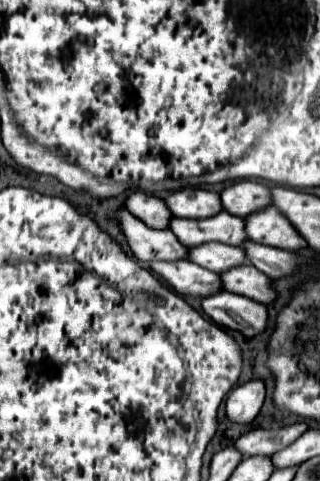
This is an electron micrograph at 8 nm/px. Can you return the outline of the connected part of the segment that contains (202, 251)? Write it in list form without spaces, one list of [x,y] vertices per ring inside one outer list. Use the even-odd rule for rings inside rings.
[[[207,242],[189,248],[189,260],[213,272],[227,272],[231,268],[247,264],[247,254],[243,248],[227,246],[221,242]]]

